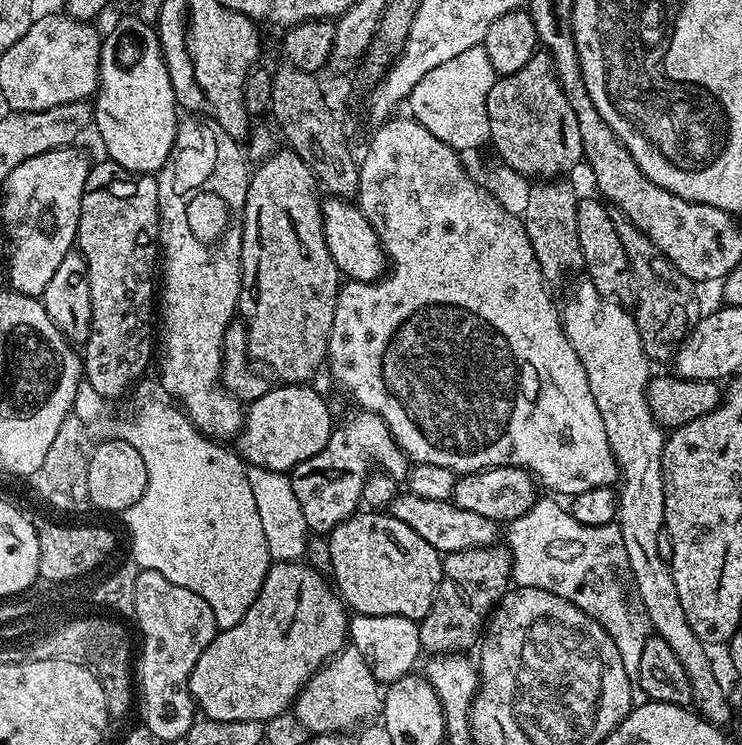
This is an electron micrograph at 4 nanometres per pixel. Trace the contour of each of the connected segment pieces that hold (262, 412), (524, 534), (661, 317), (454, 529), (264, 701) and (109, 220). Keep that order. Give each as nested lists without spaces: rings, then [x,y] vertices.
[[[307,383],[272,386],[266,394],[262,394],[262,398],[251,401],[247,405],[243,427],[238,433],[240,440],[238,452],[249,465],[288,474],[299,464],[306,462],[306,458],[314,458],[314,454],[318,454],[318,450],[326,446],[334,427],[332,412],[328,409],[327,402],[314,389],[308,387],[312,386]]]
[[[537,499],[526,514],[514,518],[507,525],[506,547],[512,553],[512,584],[518,588],[550,590],[550,594],[558,594],[558,598],[574,602],[578,610],[597,620],[602,630],[614,638],[614,646],[618,646],[626,678],[630,678],[632,707],[642,706],[649,699],[638,678],[638,665],[642,663],[642,650],[649,633],[641,617],[632,613],[628,596],[616,573],[616,564],[625,563],[620,525],[613,522],[606,526],[582,526],[582,522],[575,520],[565,505],[564,508],[560,505],[563,503],[559,499],[548,499],[552,500]]]
[[[609,207],[610,220],[618,233],[619,242],[626,251],[634,285],[633,316],[649,361],[673,359],[680,343],[687,336],[690,322],[702,312],[696,292],[697,285],[662,255],[656,246],[617,208]]]
[[[404,490],[392,499],[390,515],[406,522],[410,530],[415,530],[421,538],[426,538],[426,542],[430,542],[430,546],[434,546],[434,550],[441,554],[470,548],[486,548],[497,543],[497,521],[482,518],[482,514],[473,514],[471,510],[462,510],[453,504],[451,499],[418,498],[418,494]]]
[[[308,562],[269,564],[254,606],[238,626],[217,631],[190,674],[190,694],[207,719],[267,722],[289,711],[304,683],[349,643],[349,609],[323,578]]]
[[[107,158],[101,159],[101,164],[93,163],[88,169],[86,186],[82,194],[80,203],[80,217],[76,227],[75,247],[84,256],[84,261],[88,267],[88,277],[90,278],[90,306],[92,307],[92,333],[89,334],[87,342],[82,345],[82,376],[102,394],[105,400],[115,401],[115,396],[120,396],[144,371],[148,368],[148,363],[154,360],[154,284],[152,279],[158,276],[158,233],[160,231],[160,207],[158,206],[158,186],[156,177],[152,174],[141,174],[131,172],[122,166],[118,166],[114,161]]]

